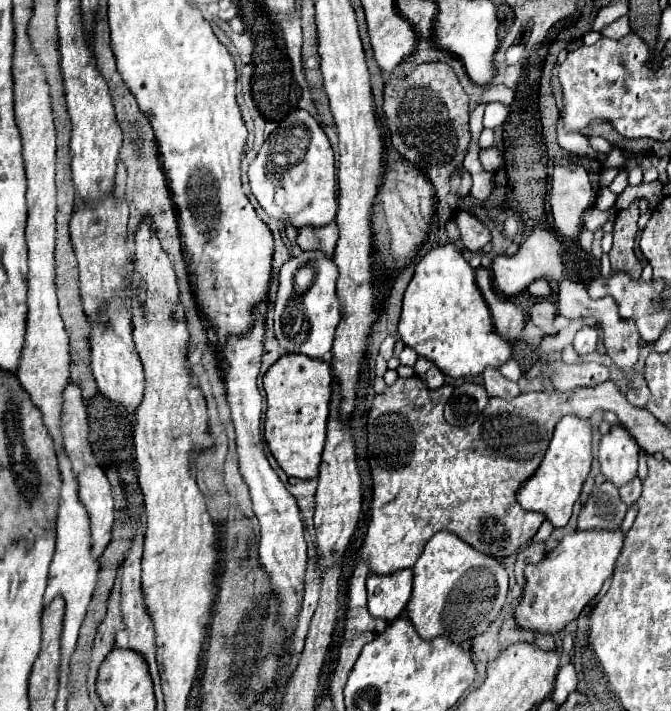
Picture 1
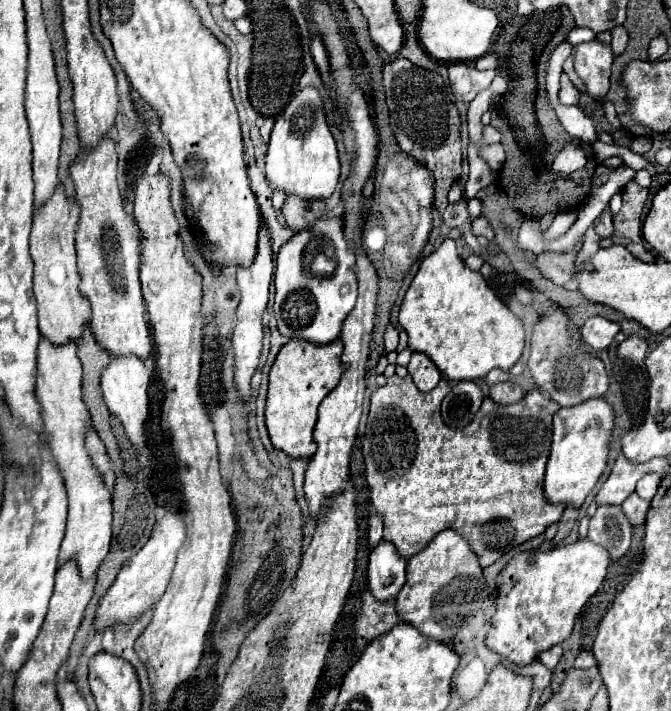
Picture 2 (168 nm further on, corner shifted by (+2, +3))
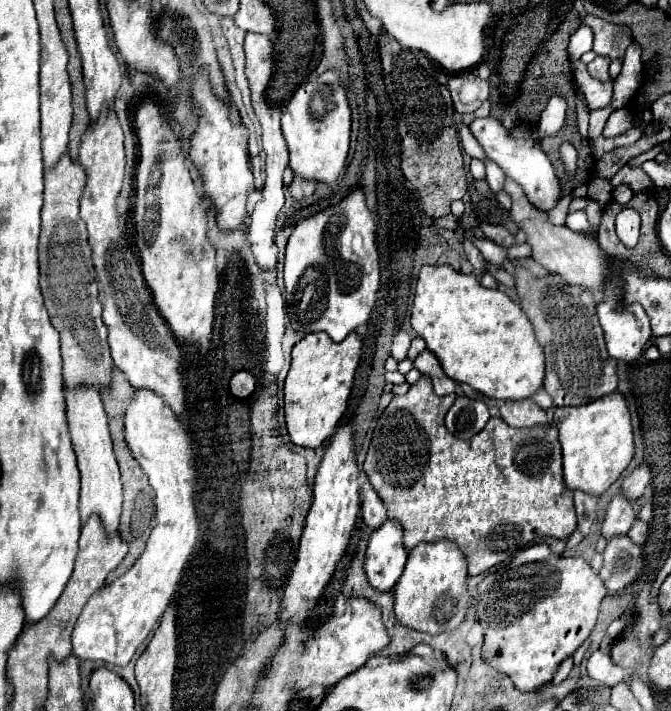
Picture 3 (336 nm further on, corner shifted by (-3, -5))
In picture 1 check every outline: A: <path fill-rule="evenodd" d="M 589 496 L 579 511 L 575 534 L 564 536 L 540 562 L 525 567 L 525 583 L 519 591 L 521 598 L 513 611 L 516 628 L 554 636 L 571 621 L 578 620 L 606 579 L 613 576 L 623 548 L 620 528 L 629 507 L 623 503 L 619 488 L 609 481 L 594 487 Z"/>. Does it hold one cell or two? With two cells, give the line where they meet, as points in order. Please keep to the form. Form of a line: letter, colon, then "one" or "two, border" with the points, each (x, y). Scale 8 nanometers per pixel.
A: two, border (619, 528), (616, 530), (577, 530)

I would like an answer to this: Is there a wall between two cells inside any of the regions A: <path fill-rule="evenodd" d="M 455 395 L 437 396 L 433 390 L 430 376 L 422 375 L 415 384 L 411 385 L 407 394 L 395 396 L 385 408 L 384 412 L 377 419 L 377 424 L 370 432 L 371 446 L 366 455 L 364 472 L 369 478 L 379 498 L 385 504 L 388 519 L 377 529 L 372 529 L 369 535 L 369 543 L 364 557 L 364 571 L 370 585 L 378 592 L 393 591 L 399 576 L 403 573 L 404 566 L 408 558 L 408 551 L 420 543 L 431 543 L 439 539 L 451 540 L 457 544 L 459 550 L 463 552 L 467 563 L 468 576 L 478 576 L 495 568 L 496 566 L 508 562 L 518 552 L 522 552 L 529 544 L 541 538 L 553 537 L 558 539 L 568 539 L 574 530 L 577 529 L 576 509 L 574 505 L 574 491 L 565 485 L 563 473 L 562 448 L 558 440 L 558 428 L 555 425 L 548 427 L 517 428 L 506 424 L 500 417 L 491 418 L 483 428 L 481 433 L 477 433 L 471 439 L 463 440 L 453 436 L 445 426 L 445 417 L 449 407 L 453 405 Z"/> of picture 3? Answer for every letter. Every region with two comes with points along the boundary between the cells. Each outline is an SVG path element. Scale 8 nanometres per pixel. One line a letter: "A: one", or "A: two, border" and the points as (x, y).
A: two, border (388, 518), (394, 518), (400, 524), (403, 530), (402, 544), (408, 550)

